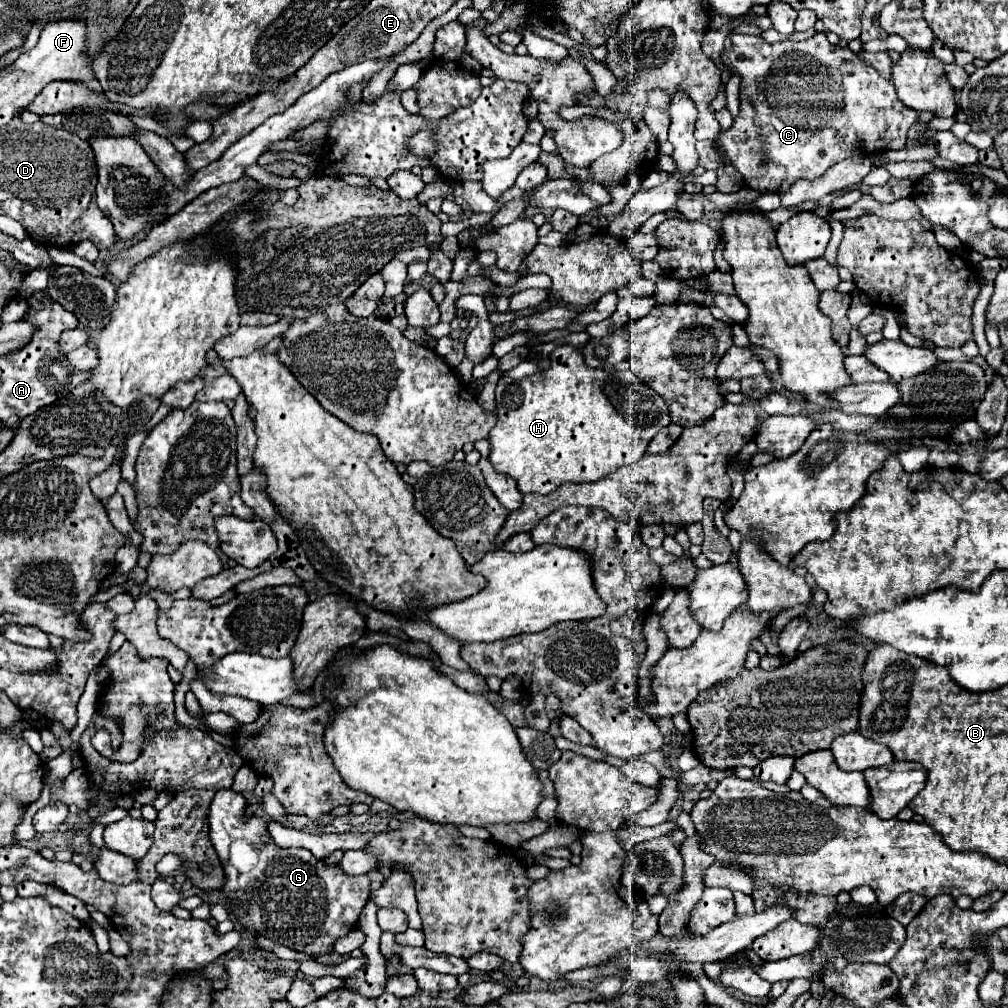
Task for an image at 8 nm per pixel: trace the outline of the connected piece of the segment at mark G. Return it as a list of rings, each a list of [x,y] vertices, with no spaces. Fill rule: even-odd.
[[[222,788],[222,790],[216,790],[216,796],[212,798],[210,812],[208,812],[210,842],[216,848],[218,858],[226,872],[224,892],[228,894],[230,904],[234,908],[242,910],[242,912],[238,912],[240,922],[246,928],[250,928],[252,932],[260,932],[266,938],[272,938],[298,952],[304,952],[310,956],[330,952],[334,940],[338,940],[340,936],[346,936],[352,928],[356,928],[356,922],[364,908],[364,902],[370,896],[370,880],[366,876],[346,876],[338,870],[338,866],[326,866],[322,860],[314,858],[304,848],[278,848],[270,838],[262,844],[264,820],[260,820],[260,818],[244,820],[244,808],[246,808],[246,798],[240,792],[234,792],[232,788]],[[252,878],[260,880],[260,884],[258,884],[256,894],[250,900],[250,906],[246,908],[240,902],[240,894]]]

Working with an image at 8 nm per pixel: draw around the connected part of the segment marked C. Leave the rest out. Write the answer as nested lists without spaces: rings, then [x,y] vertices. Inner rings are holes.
[[[816,32],[814,36],[810,36],[808,40],[802,42],[792,42],[792,40],[782,40],[776,44],[768,44],[758,36],[746,36],[746,34],[734,34],[732,36],[732,52],[722,54],[722,62],[732,70],[738,72],[742,82],[740,82],[740,114],[734,118],[734,124],[720,134],[720,142],[728,154],[728,158],[732,160],[734,168],[744,176],[746,186],[760,190],[760,192],[786,192],[796,180],[806,178],[806,180],[814,180],[818,176],[822,176],[830,166],[834,166],[840,160],[846,160],[850,156],[858,156],[858,154],[876,154],[876,152],[884,152],[884,150],[902,150],[906,148],[906,134],[910,130],[910,126],[918,120],[918,114],[914,110],[904,108],[898,98],[896,92],[892,90],[892,82],[884,80],[870,64],[862,62],[860,56],[856,56],[850,48],[842,48],[838,44],[830,44],[824,32]],[[830,92],[844,92],[844,98],[834,98],[834,94]]]

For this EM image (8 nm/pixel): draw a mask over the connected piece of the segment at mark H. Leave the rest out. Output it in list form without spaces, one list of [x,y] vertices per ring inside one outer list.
[[[558,346],[550,354],[550,360],[552,366],[544,372],[522,380],[500,378],[496,386],[498,424],[490,430],[488,460],[496,472],[512,476],[522,494],[550,494],[566,482],[598,482],[620,466],[638,462],[646,454],[650,440],[670,424],[668,408],[660,394],[648,390],[632,370],[616,374],[600,368],[592,370],[574,346]]]

